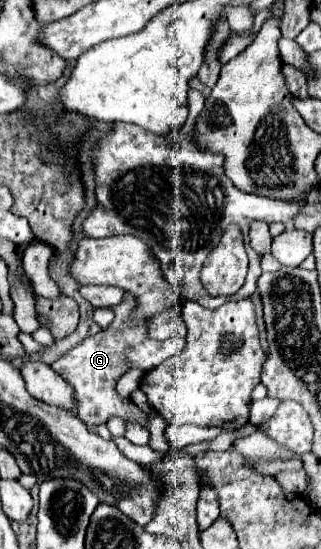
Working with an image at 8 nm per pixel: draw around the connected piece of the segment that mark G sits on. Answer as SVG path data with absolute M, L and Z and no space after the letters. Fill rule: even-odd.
M126 292L122 298L122 304L114 306L116 318L106 330L100 330L94 336L84 338L76 348L68 350L64 356L60 356L54 364L52 370L60 374L72 388L74 396L78 402L78 416L90 430L94 430L98 424L106 424L112 416L118 416L126 422L148 426L148 414L144 414L132 400L120 398L116 392L116 382L120 376L124 376L132 368L142 368L142 366L156 366L162 364L166 358L174 356L184 348L182 342L170 342L170 340L150 340L146 336L146 324L150 318L132 318L132 312L136 310L138 300L134 294Z

